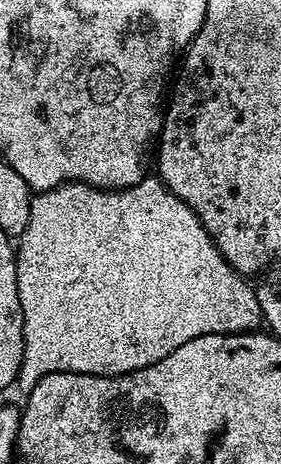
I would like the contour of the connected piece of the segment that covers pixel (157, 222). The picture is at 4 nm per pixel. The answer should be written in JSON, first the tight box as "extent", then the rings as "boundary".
{"extent":[16,176,264,392],"boundary":[[[147,176],[140,184],[123,190],[101,190],[83,182],[65,182],[55,190],[35,193],[30,199],[28,228],[24,228],[22,237],[16,242],[16,288],[20,296],[24,324],[24,356],[18,373],[17,389],[29,392],[32,388],[36,388],[36,384],[44,376],[52,372],[96,376],[127,374],[133,370],[148,368],[148,364],[156,364],[156,360],[164,360],[164,356],[176,352],[180,344],[188,344],[188,340],[196,340],[196,336],[257,331],[264,322],[262,309],[258,303],[255,287],[253,285],[250,287],[246,282],[249,281],[226,262],[216,248],[212,236],[196,216],[196,212],[192,212],[192,208],[188,208],[188,204],[184,204],[184,200],[176,197],[157,176]]]}

